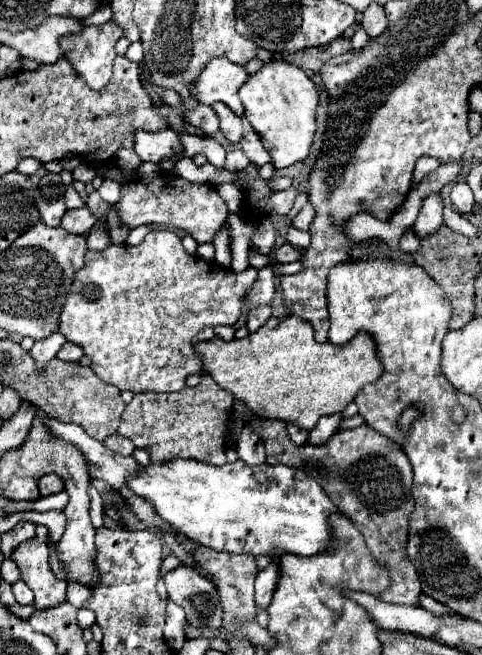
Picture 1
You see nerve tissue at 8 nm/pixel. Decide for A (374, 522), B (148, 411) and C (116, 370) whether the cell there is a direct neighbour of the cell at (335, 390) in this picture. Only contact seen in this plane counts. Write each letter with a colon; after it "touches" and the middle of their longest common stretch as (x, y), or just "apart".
A: touches (267, 418)
B: touches (219, 385)
C: touches (198, 355)

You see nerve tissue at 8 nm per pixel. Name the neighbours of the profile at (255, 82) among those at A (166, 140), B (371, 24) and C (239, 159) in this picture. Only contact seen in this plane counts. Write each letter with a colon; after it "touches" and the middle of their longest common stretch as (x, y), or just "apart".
A: apart
B: apart
C: apart

